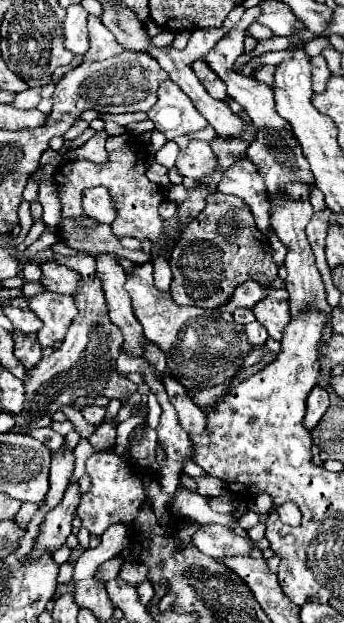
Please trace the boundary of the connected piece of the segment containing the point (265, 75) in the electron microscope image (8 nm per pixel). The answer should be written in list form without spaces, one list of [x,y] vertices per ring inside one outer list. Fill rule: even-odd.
[[[265,65],[265,67],[261,67],[261,69],[257,69],[255,73],[253,73],[253,77],[255,79],[261,79],[263,83],[267,83],[271,89],[275,87],[275,71],[277,71],[277,65]]]

